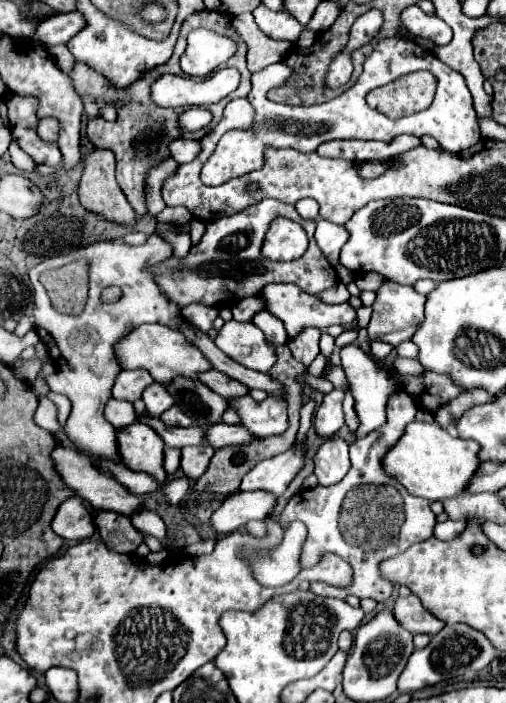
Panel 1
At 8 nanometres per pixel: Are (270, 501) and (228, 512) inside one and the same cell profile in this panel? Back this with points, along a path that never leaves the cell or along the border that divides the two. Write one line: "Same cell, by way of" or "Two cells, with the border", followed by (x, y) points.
Same cell, by way of (248, 510)

